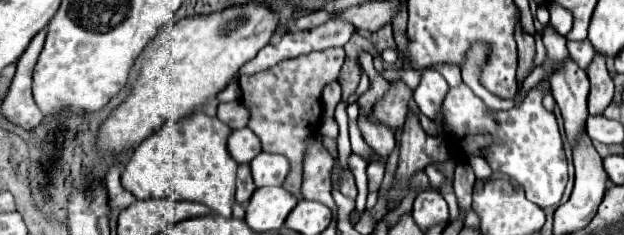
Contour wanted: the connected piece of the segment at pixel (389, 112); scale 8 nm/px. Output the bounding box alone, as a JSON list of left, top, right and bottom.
[376,80,413,130]

